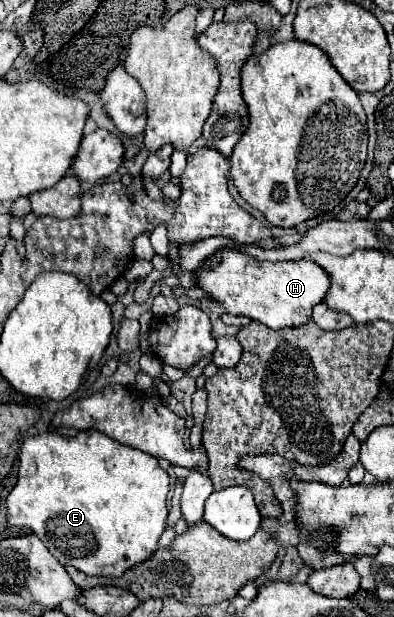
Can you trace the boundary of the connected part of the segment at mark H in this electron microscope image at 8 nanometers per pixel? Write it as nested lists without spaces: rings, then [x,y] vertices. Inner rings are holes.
[[[234,250],[206,258],[194,274],[198,286],[202,286],[212,300],[220,302],[226,312],[248,316],[272,330],[308,324],[312,308],[324,300],[330,288],[330,276],[312,260],[260,262]]]

